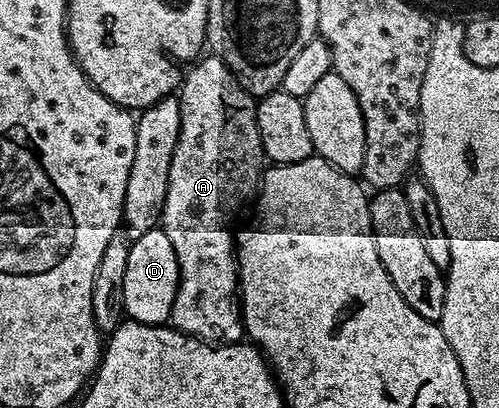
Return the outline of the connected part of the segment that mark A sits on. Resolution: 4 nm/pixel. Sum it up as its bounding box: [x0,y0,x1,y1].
[160,55,265,339]

